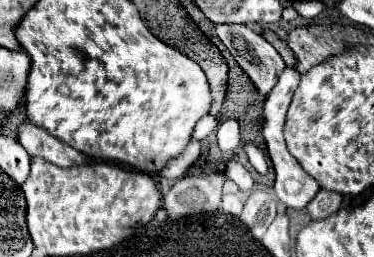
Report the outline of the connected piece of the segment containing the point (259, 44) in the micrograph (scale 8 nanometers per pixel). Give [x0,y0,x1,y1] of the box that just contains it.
[215,24,285,96]

